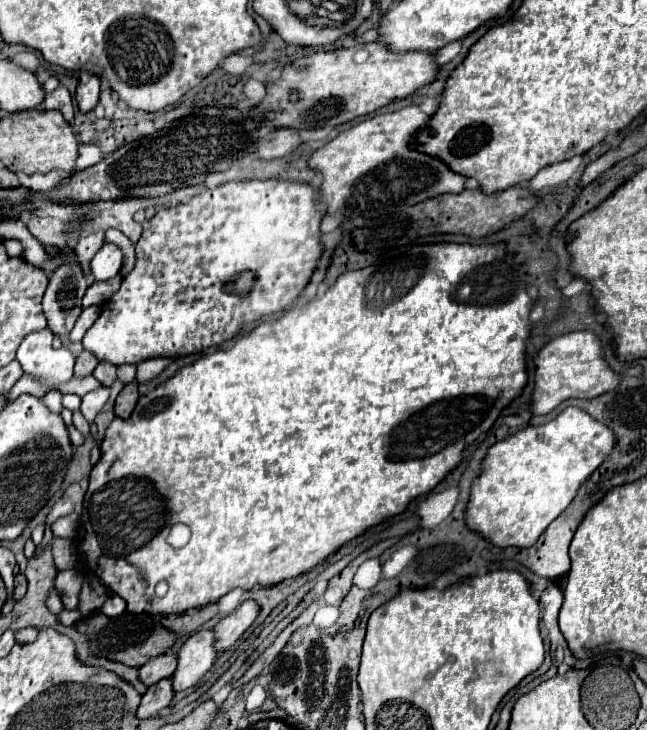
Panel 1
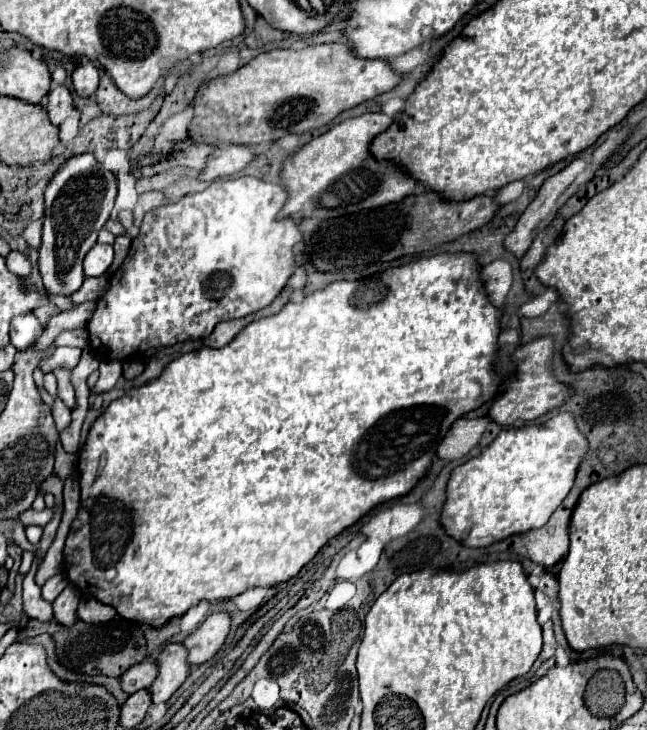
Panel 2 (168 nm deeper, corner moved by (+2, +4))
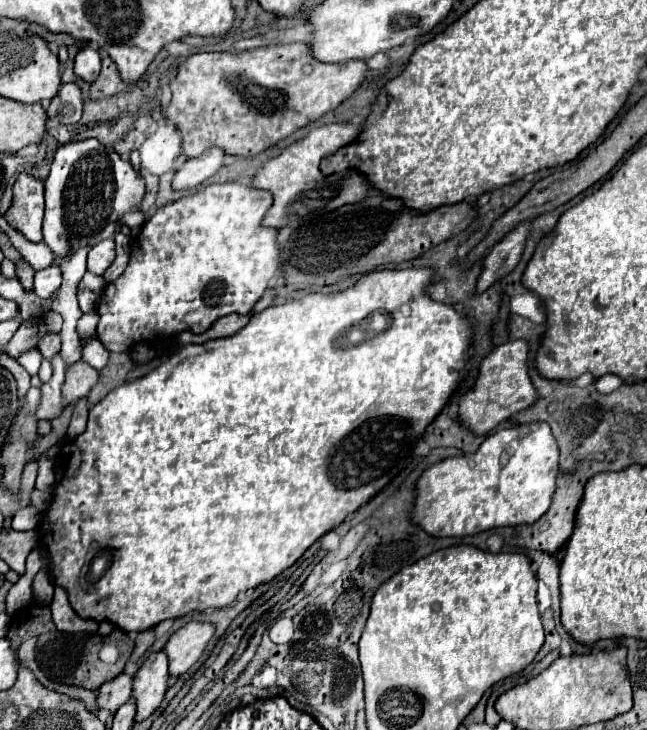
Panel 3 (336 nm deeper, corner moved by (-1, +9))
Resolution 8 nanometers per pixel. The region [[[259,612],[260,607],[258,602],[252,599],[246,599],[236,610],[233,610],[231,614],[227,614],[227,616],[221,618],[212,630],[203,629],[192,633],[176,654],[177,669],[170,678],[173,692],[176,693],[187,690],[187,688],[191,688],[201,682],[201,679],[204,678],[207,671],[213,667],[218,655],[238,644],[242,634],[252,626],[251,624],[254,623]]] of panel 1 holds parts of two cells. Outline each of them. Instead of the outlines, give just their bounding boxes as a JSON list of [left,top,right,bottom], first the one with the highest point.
[[212,599,259,654],[170,630,218,692]]

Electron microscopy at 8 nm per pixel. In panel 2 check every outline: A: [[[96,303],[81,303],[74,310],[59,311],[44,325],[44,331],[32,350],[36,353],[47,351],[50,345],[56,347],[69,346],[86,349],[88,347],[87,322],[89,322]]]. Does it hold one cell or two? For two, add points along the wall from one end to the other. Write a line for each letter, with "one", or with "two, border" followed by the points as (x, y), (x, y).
A: two, border (85, 328), (66, 329), (53, 343)

